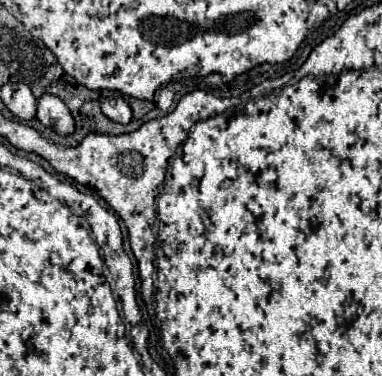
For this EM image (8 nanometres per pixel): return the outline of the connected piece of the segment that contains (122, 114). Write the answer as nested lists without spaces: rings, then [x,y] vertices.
[[[116,96],[102,100],[102,112],[104,112],[104,116],[108,116],[110,120],[114,120],[118,124],[128,124],[132,118],[130,106],[122,98],[116,98]]]

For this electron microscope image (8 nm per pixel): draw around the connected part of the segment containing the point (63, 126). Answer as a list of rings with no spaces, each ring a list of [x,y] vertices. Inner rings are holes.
[[[44,94],[38,98],[38,112],[36,118],[44,124],[54,128],[58,134],[70,134],[74,130],[74,120],[70,110],[66,108],[66,104],[52,96],[52,94]]]

